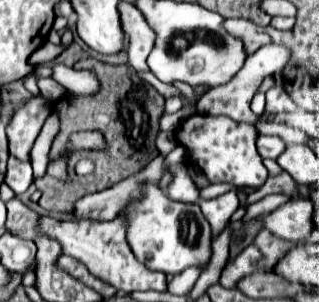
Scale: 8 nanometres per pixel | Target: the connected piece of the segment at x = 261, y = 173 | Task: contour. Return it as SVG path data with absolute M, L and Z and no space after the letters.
M193 115L178 127L175 131L177 141L191 149L191 161L201 167L211 183L227 181L237 187L261 187L265 183L267 169L255 147L257 131L253 125L237 123L229 117Z

